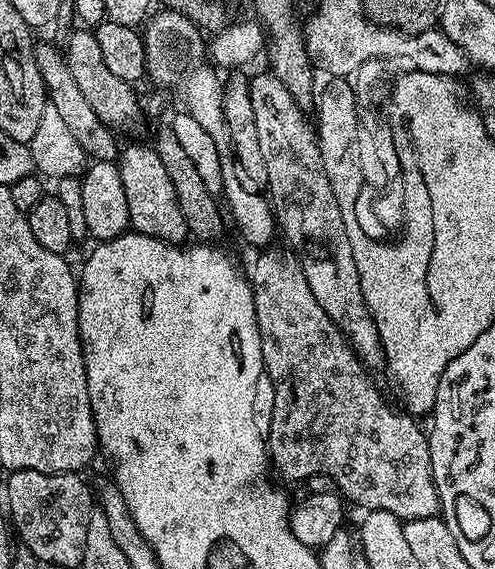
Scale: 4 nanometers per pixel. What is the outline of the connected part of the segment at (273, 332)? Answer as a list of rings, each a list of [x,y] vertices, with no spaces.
[[[269,250],[262,251],[258,256],[261,257],[253,264],[251,287],[253,290],[253,305],[257,315],[257,329],[261,339],[261,357],[265,363],[263,372],[267,377],[267,384],[269,380],[270,386],[273,387],[273,413],[269,416],[269,428],[267,424],[267,451],[275,468],[277,464],[278,470],[287,479],[301,480],[301,482],[308,481],[309,477],[315,475],[316,472],[326,472],[337,483],[340,495],[346,501],[349,499],[351,503],[358,504],[361,510],[390,512],[398,516],[403,522],[438,515],[442,511],[443,505],[433,481],[431,458],[429,457],[429,438],[423,428],[417,425],[420,423],[412,415],[406,414],[404,411],[401,411],[402,413],[393,412],[392,406],[385,401],[384,394],[377,389],[376,382],[369,377],[372,375],[367,371],[365,365],[361,363],[361,359],[353,353],[353,348],[348,340],[337,329],[333,319],[323,310],[323,306],[319,306],[319,302],[315,302],[315,294],[311,294],[311,286],[307,286],[307,278],[296,259],[289,254],[273,257]]]

